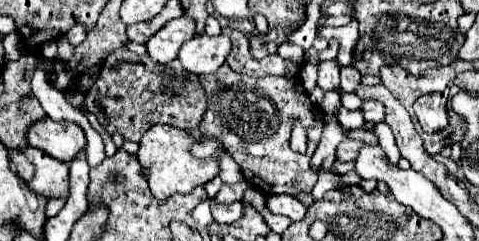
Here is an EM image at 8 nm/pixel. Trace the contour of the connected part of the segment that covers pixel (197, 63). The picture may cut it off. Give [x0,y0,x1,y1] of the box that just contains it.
[177,34,231,76]

